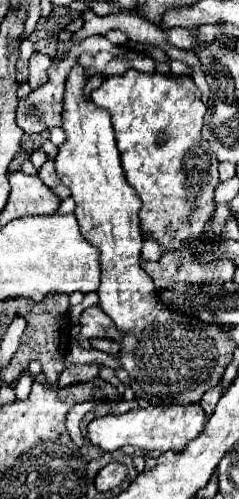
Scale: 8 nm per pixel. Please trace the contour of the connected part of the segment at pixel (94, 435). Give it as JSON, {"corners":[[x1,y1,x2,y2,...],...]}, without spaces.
{"corners":[[179,404,147,406,147,408,131,410,121,416,109,414,109,416,95,418,87,428,87,438,91,444,101,448,103,452,115,452,123,448,125,444,131,444,135,448,159,450,159,452,167,452,167,450,179,452,179,448,183,448,187,442,191,442,191,438,197,438,197,434,203,432,205,424,207,424,207,418,199,404,195,406,179,406]]}

